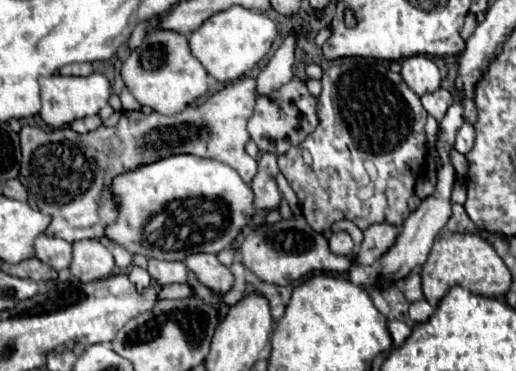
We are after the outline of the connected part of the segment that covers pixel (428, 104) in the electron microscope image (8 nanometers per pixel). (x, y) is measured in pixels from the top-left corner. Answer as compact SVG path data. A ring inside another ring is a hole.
M444 88L422 96L422 106L426 108L428 114L446 114L450 102L452 102L452 94Z

